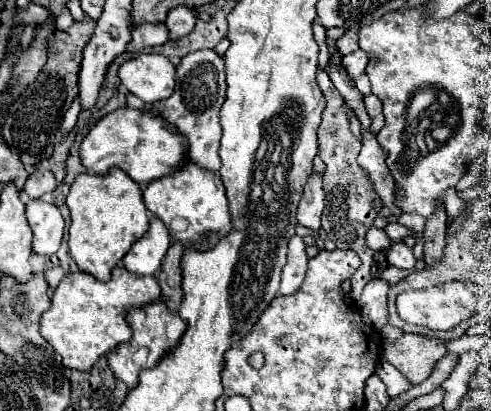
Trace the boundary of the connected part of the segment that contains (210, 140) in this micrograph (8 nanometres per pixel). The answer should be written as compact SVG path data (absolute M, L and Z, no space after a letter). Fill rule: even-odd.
M203 49L203 51L189 53L181 59L181 63L177 65L177 87L169 99L159 101L155 105L145 105L147 111L159 113L163 119L175 125L189 141L189 159L213 173L217 173L221 167L219 153L217 153L221 141L219 111L225 101L225 89L227 83L225 83L223 57L217 55L213 49Z

